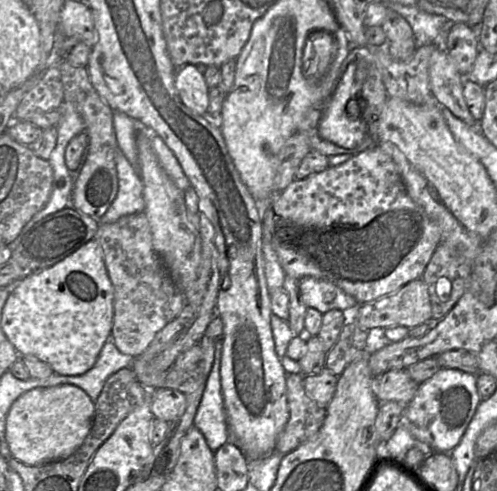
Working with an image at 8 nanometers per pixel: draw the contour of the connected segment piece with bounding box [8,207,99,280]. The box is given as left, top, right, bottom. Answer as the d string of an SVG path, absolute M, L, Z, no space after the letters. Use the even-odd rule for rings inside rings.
M72 207L51 214L37 222L23 237L20 244L11 253L10 263L14 274L21 280L57 264L79 247L94 238L99 221Z

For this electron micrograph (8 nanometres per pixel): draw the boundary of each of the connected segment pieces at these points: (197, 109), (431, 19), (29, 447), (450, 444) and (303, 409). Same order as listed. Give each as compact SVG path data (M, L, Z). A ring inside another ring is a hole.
M196 65L176 70L175 86L184 105L199 115L207 114L210 90Z
M392 2L387 5L389 9L400 14L411 26L417 47L438 42L440 36L447 32L453 24L442 15L422 11L417 4L406 6Z
M63 384L29 390L13 402L6 417L5 438L10 457L29 466L66 459L83 444L93 418L94 403L76 386Z
M441 368L432 377L419 384L412 400L407 404L403 421L395 429L387 441L380 441L380 453L403 460L411 447L421 448L429 452L449 453L460 442L469 422L481 402L477 390L477 374L463 372L457 369Z
M303 374L286 375L289 419L278 435L274 452L288 454L312 438L320 429L326 416L326 407L321 406L305 392Z

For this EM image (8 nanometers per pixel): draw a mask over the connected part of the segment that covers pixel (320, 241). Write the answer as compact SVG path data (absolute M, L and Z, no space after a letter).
M378 146L351 156L350 159L338 166L328 166L325 170L314 173L305 179L293 180L284 190L271 199L263 216L262 227L264 240L271 242L286 275L297 280L304 277L314 277L331 282L353 296L359 304L375 301L395 293L407 283L422 278L434 251L442 242L439 227L429 218L424 209L413 201L397 166L391 157Z

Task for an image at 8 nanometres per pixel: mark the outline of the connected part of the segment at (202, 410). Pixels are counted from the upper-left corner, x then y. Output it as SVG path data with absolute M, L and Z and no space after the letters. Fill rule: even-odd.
M215 340L212 368L193 420L193 426L201 431L213 453L229 441L227 414L220 380L221 354L222 340Z

